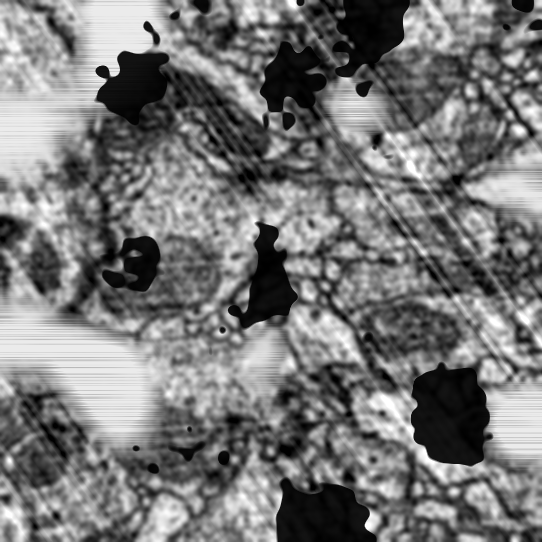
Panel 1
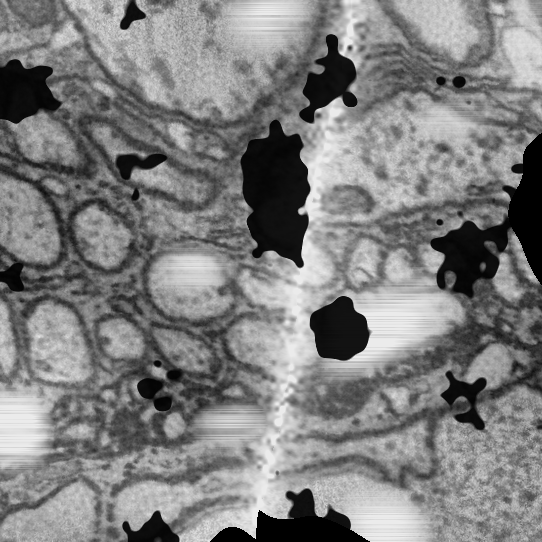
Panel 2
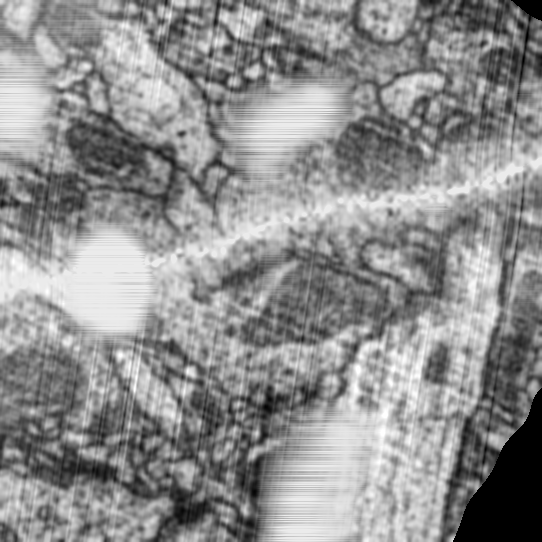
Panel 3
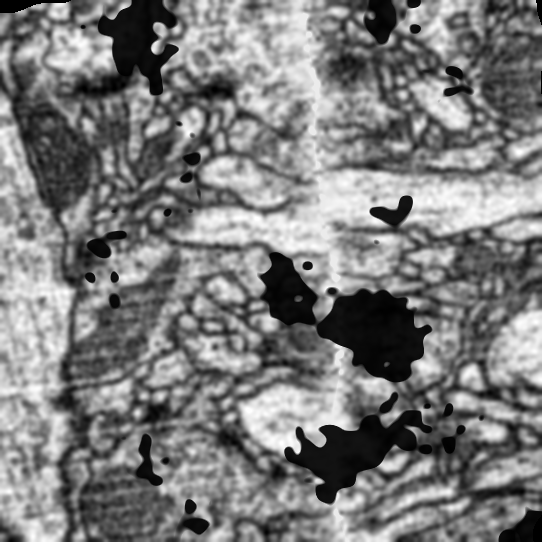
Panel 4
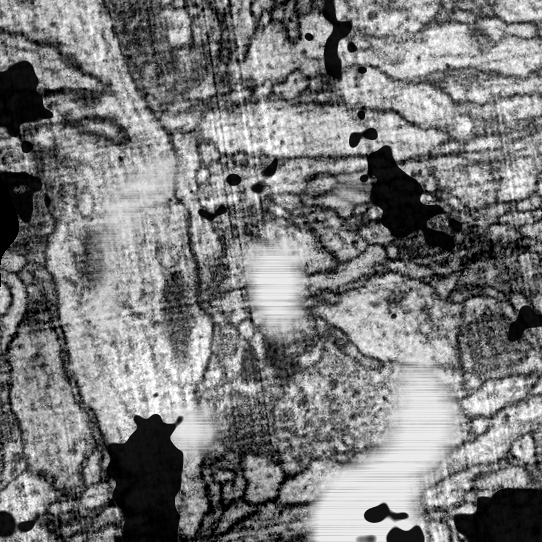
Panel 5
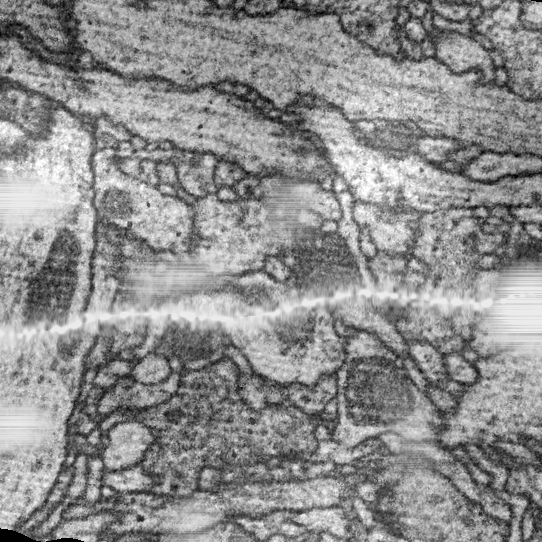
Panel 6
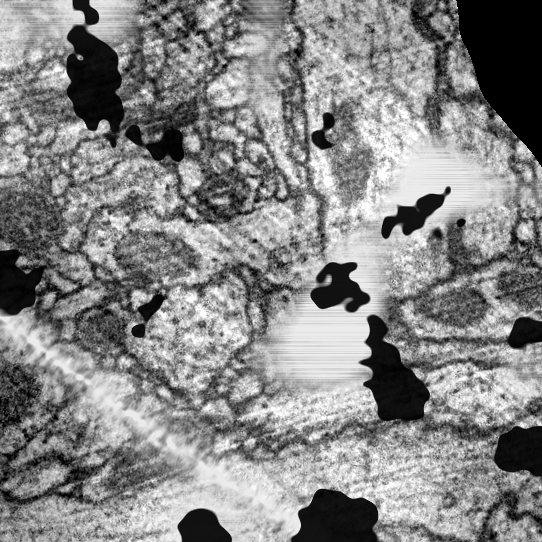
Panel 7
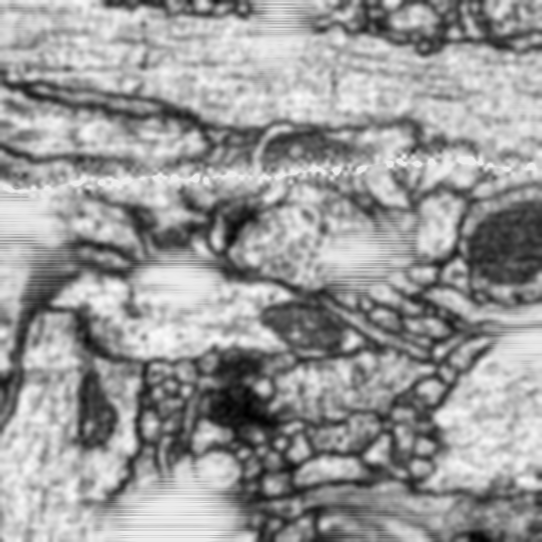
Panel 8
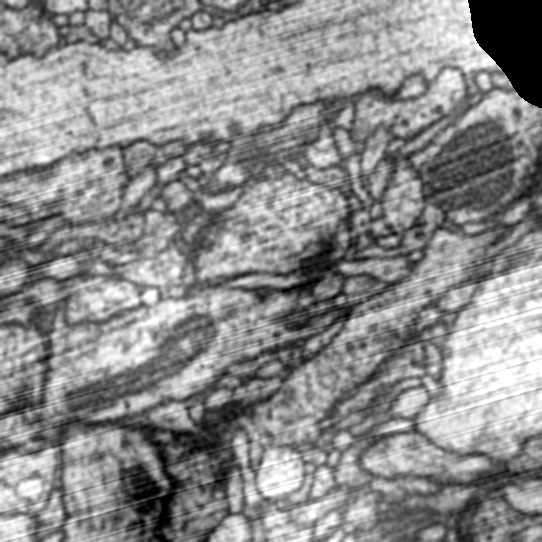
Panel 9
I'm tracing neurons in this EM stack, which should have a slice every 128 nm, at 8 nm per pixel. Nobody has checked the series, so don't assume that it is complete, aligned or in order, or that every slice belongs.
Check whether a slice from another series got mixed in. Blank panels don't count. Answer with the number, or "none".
2

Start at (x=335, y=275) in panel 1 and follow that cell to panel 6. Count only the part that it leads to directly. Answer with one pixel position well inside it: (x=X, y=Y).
(x=279, y=271)

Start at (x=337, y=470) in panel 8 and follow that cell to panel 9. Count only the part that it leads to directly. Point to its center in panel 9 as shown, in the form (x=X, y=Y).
(x=349, y=474)

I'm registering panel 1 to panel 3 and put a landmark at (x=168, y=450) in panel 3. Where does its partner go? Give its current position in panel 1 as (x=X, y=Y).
(x=251, y=79)

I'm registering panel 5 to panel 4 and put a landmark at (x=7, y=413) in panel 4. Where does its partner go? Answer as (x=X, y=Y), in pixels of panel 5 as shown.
(x=123, y=335)

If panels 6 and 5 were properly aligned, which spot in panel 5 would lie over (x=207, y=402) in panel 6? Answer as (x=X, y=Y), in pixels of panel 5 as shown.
(x=331, y=398)

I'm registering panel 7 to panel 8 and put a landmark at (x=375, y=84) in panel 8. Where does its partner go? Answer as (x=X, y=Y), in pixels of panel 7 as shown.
(x=152, y=526)

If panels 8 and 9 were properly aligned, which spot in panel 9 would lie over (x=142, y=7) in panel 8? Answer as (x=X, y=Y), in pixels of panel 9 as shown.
(x=71, y=63)

